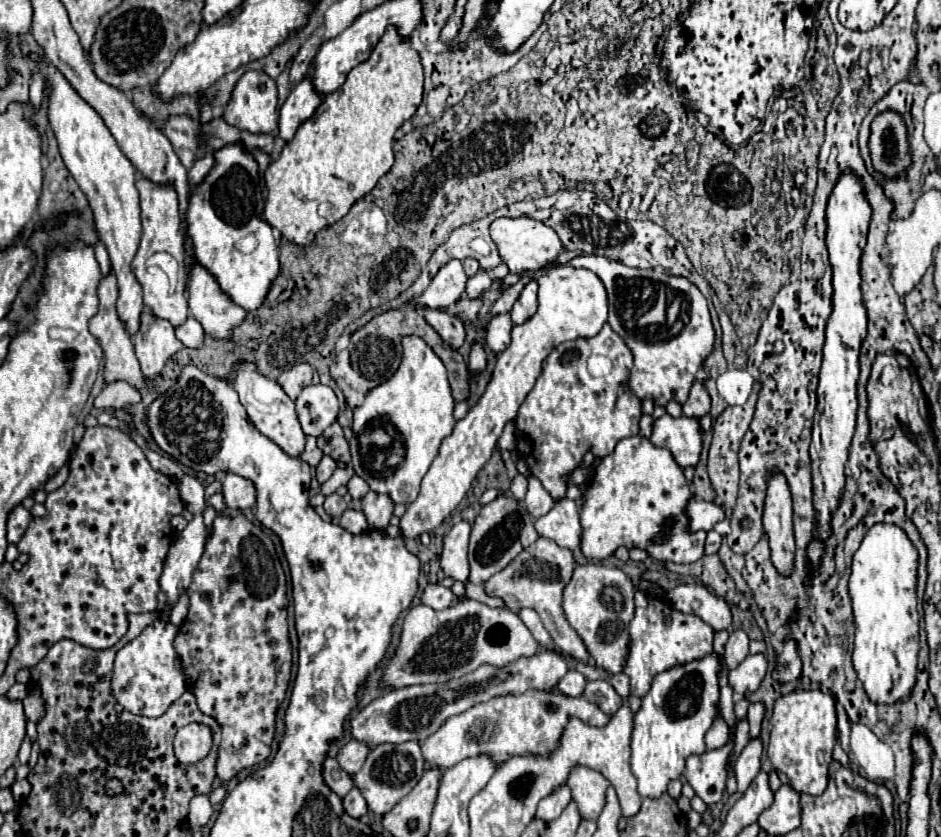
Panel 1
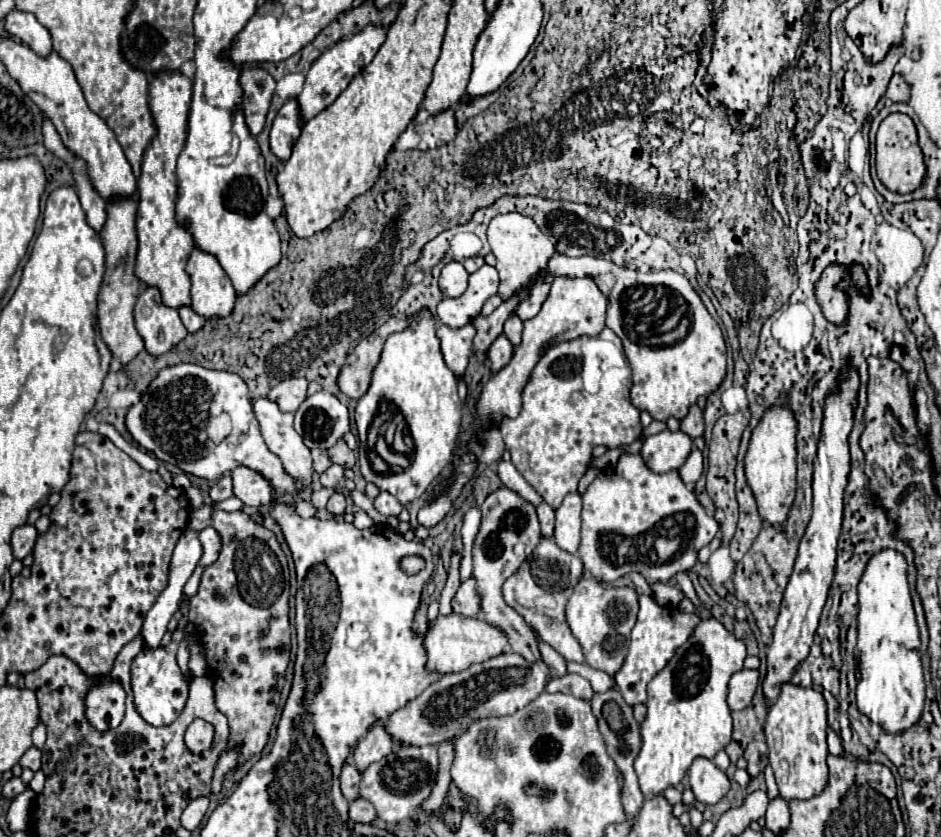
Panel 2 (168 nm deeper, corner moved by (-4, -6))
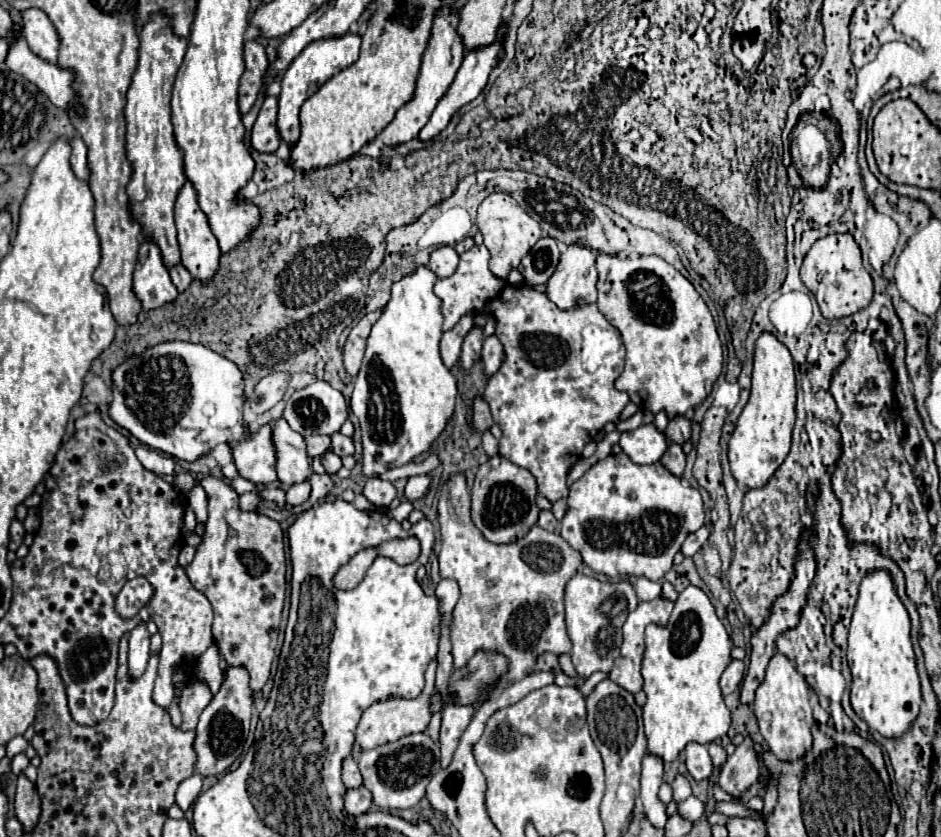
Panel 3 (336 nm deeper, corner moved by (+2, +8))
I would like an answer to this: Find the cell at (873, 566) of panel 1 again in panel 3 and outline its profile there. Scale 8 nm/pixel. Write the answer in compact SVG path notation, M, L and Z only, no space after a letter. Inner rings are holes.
M871 570L863 576L859 586L859 596L849 628L849 648L847 660L853 674L851 682L851 706L859 718L867 722L871 730L877 730L881 736L901 736L909 730L909 724L919 714L921 704L921 688L919 688L919 674L915 668L915 652L909 638L911 622L903 602L897 596L897 588L893 584L893 576L889 570Z

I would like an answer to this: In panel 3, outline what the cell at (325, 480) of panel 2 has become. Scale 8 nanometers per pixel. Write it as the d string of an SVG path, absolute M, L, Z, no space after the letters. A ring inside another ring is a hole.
M325 452L323 458L321 458L321 464L325 466L327 474L335 474L341 468L341 458L337 454L333 454L333 452Z

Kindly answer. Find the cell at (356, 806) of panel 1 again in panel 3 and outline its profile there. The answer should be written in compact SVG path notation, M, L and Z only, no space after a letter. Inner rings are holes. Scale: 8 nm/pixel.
M365 786L347 790L345 794L345 810L351 816L359 816L371 808L371 792Z

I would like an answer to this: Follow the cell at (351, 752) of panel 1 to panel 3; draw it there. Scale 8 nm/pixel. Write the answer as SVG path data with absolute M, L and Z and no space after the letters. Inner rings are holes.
M433 660L429 663L425 672L425 688L423 688L421 696L417 696L413 700L405 700L405 698L383 700L383 702L369 706L363 712L359 726L357 726L357 732L355 732L355 738L357 738L357 744L361 746L361 750L371 750L371 748L377 748L377 746L383 746L383 744L389 744L389 742L397 742L399 738L403 738L407 734L423 732L427 728L427 724L431 720L431 716L429 716L429 696L434 693L436 670L437 660Z

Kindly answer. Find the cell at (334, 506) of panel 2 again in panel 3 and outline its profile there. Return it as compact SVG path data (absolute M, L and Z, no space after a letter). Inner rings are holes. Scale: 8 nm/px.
M313 474L309 478L309 482L311 482L311 488L313 488L311 490L311 498L315 498L315 500L325 498L331 492L331 488L333 488L333 480L329 478L329 474L323 474L323 476Z

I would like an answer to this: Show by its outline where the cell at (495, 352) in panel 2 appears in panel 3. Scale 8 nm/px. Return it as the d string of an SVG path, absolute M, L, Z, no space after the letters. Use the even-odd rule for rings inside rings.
M493 334L485 340L483 344L483 354L481 354L481 360L483 360L483 366L485 366L485 372L489 376L493 376L499 366L501 366L501 356L503 356L503 344L499 342L499 338Z

